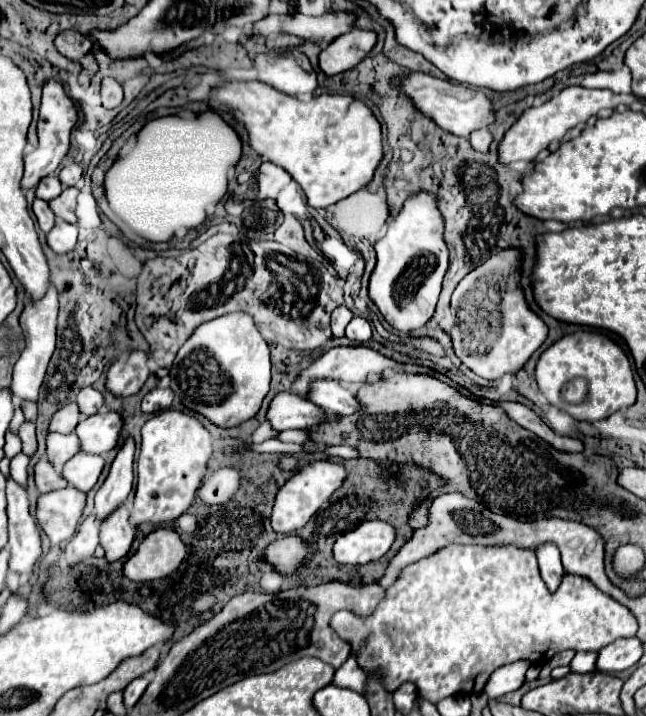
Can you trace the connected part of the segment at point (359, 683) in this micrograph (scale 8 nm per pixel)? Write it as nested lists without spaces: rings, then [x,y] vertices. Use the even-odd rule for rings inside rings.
[[[348,657],[346,663],[340,669],[336,669],[334,683],[338,687],[350,687],[352,691],[364,695],[366,693],[366,683],[368,683],[368,673],[360,671],[358,663],[354,661],[354,657]]]

